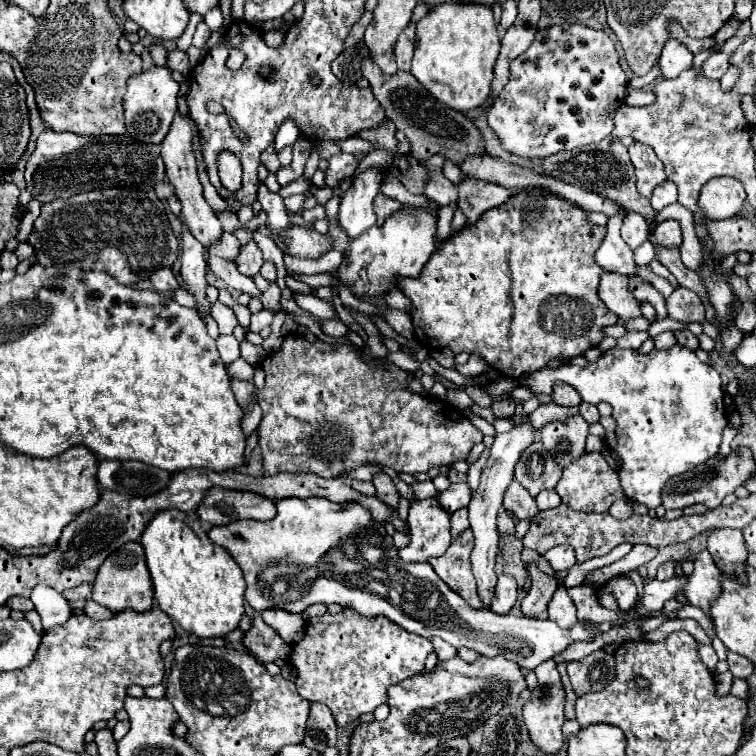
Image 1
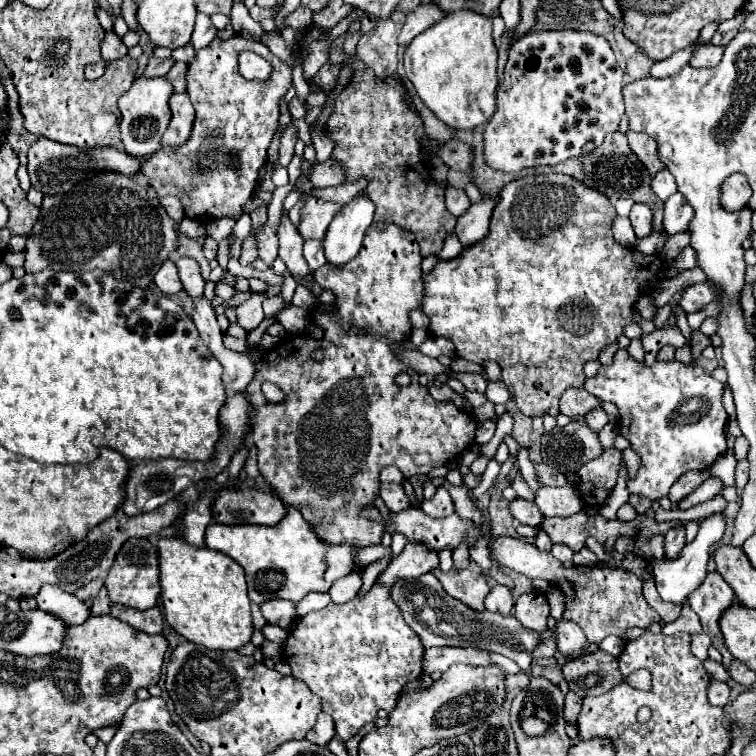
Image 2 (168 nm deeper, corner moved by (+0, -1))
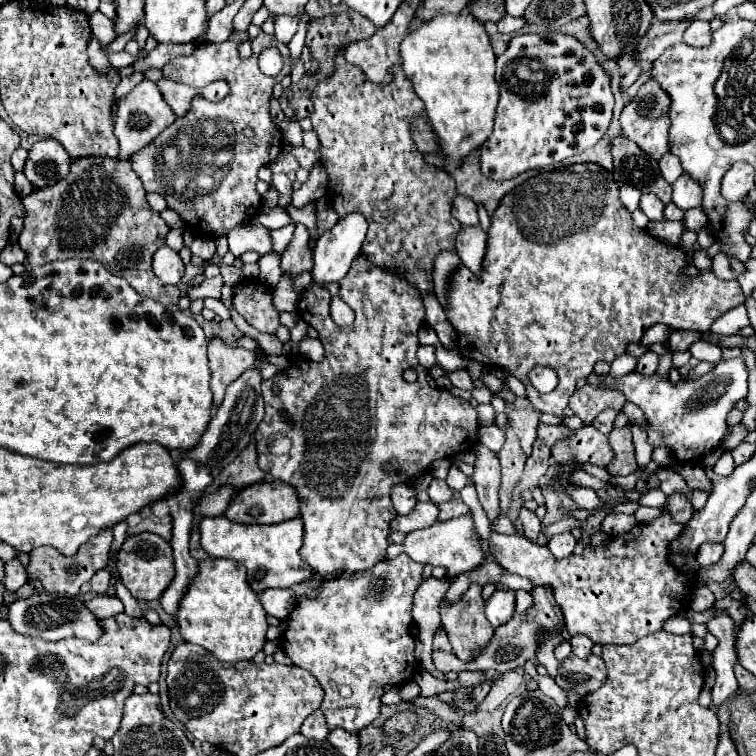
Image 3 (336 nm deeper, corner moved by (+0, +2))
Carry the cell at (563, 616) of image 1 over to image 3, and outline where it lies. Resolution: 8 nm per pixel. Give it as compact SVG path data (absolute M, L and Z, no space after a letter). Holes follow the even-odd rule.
M578 634L578 636L572 636L570 640L570 646L572 646L572 652L578 656L578 658L586 658L590 654L590 648L592 648L592 640L584 634Z

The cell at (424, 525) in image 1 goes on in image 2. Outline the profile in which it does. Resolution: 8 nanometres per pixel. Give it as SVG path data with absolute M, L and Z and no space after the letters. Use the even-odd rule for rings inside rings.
M408 543L404 551L392 559L392 563L378 575L376 583L366 595L356 595L348 603L330 603L328 607L320 611L312 611L304 615L294 631L288 635L284 645L284 661L292 667L292 675L296 679L302 679L320 699L322 699L322 711L328 713L334 719L336 733L342 741L352 739L358 729L366 723L374 723L378 717L378 711L394 711L400 689L420 679L422 675L422 657L424 657L424 645L420 639L416 639L416 633L406 625L400 607L392 599L392 587L398 581L412 581L420 575L432 571L438 567L438 553L432 549L424 549L424 545L412 545Z

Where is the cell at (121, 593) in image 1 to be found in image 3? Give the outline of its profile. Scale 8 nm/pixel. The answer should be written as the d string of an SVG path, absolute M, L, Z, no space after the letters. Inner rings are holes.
M142 532L142 534L128 536L124 540L120 552L118 552L116 566L118 566L118 574L120 574L122 584L140 602L158 600L162 596L162 592L168 588L170 580L174 578L172 548L166 540L162 540L158 534L152 534L152 532Z

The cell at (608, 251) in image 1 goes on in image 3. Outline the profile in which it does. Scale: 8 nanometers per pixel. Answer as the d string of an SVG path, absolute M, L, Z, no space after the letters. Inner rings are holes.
M622 186L622 188L620 188L620 202L622 202L624 208L630 210L630 212L634 212L634 210L638 208L640 196L642 196L642 192L636 190L634 186Z

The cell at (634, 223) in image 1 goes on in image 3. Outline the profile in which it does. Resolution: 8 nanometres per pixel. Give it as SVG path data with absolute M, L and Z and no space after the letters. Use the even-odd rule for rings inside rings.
M642 194L642 198L640 198L640 210L648 216L650 222L658 222L662 218L664 204L654 194Z

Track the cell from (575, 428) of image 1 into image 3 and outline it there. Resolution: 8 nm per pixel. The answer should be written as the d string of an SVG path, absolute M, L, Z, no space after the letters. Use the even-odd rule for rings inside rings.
M582 426L580 430L574 430L570 436L560 438L552 446L554 462L568 462L568 458L576 458L576 462L606 466L612 460L608 436L600 434L594 426Z

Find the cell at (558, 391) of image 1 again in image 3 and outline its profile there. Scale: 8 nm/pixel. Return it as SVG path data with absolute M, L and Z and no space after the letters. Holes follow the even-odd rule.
M592 384L578 388L570 398L572 412L584 424L592 424L592 420L606 408L614 408L616 412L620 412L624 404L626 404L626 398L622 394L616 394L616 390L602 390Z

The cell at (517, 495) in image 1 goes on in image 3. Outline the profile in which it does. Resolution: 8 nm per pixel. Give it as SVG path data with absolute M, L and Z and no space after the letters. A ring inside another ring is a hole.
M522 506L522 510L520 510L520 522L524 524L524 532L526 532L526 536L528 536L530 540L536 540L538 532L542 530L542 522L540 522L540 518L538 518L532 510L528 510L526 506Z

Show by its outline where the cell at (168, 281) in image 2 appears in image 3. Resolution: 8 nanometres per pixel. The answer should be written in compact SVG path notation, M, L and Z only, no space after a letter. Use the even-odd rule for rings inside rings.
M160 246L154 254L154 274L162 284L178 284L184 276L184 264L178 252L168 246Z

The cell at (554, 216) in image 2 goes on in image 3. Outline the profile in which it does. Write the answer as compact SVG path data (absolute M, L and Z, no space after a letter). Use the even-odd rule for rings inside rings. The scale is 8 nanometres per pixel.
M572 164L560 170L552 170L552 172L540 172L538 176L528 178L528 182L516 186L516 190L512 190L512 194L506 194L500 200L500 206L496 208L496 214L490 216L490 232L488 232L488 248L486 248L486 256L484 256L484 274L480 274L480 278L476 278L476 274L470 274L470 270L460 264L448 280L448 290L446 290L446 318L450 320L450 324L456 330L456 348L464 358L472 358L472 360L482 360L482 366L500 366L500 368L508 368L524 386L526 386L526 396L530 400L530 404L546 414L554 414L554 416L562 416L562 410L568 406L568 398L572 396L572 392L576 390L576 382L580 378L586 378L592 374L592 368L598 360L604 362L612 362L614 358L618 358L620 354L626 352L626 346L630 342L640 342L642 334L652 326L652 324L666 324L674 330L696 330L696 332L708 332L712 322L722 316L724 312L728 312L730 308L738 306L744 302L744 294L738 286L736 280L730 282L722 282L718 280L712 272L700 272L692 282L688 278L678 278L678 274L684 270L686 264L686 254L670 244L660 242L658 238L652 238L646 230L634 230L632 228L632 220L630 220L630 212L622 206L620 198L618 198L618 184L614 182L614 176L606 170L602 170L598 164ZM534 366L548 366L554 368L558 374L558 386L550 392L550 394L540 394L530 386L528 380L528 372Z

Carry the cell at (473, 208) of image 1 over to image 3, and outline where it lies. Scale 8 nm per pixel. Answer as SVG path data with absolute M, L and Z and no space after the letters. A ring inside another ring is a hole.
M462 226L456 238L456 252L460 260L474 272L480 272L480 264L486 252L486 232L482 226Z

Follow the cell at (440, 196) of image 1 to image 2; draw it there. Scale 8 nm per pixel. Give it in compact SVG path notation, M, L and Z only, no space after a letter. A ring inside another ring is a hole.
M448 187L448 189L446 189L446 207L448 207L448 211L450 211L454 217L460 217L460 215L464 215L464 213L468 211L470 199L468 199L468 195L466 195L464 191Z

